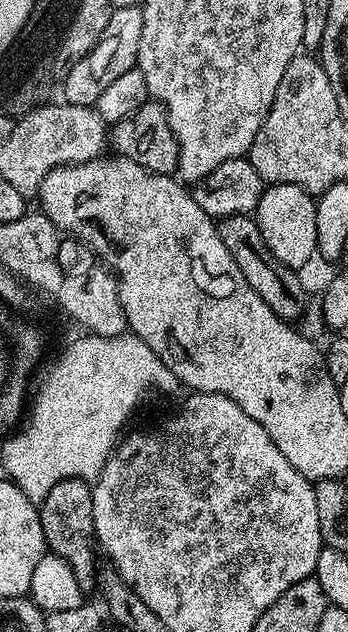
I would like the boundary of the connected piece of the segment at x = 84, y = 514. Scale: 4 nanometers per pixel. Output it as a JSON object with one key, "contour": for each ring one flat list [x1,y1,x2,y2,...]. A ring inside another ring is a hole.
{"contour":[[67,479,63,483,55,483,55,487,47,491,44,501,40,502,39,512,48,552,66,561,71,571,75,571,75,579,82,590,89,591,92,585,94,588,99,577,99,564,93,532,93,490,90,482]]}

